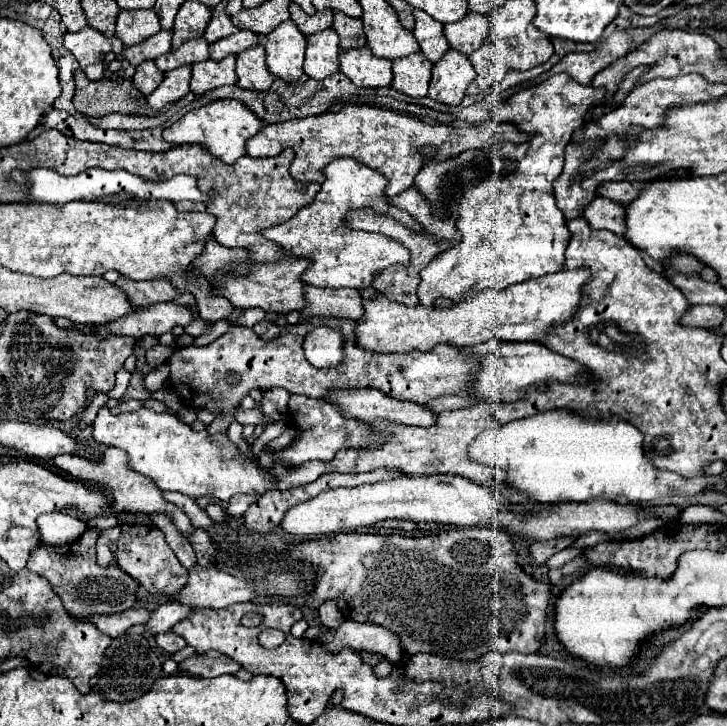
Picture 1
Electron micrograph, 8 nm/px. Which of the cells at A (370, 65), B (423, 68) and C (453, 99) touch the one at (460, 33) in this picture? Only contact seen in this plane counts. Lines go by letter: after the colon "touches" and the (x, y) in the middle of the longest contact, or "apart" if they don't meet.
A: apart
B: apart
C: touches (459, 51)

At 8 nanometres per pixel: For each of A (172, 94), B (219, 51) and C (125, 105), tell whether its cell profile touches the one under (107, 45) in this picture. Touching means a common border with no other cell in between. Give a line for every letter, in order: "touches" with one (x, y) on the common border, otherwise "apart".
A: apart
B: apart
C: touches (87, 77)

